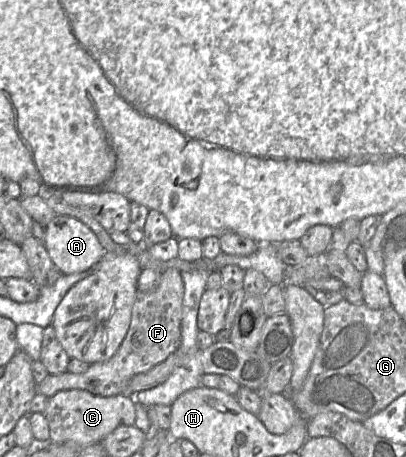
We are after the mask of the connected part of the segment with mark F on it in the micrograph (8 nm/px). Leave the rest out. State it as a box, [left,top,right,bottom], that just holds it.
[37,267,184,397]

